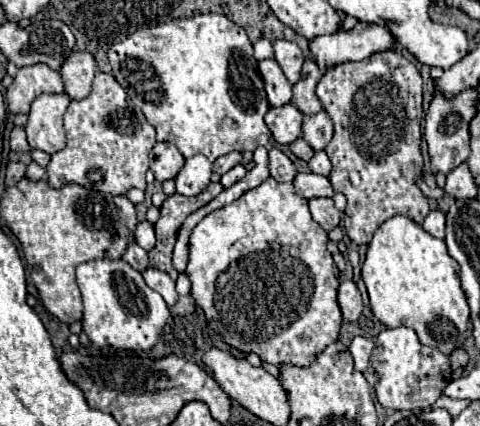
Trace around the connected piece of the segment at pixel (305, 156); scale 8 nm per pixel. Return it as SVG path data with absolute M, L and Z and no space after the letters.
M297 139L297 141L293 141L291 145L289 145L289 149L291 149L291 153L293 155L297 155L299 159L303 159L303 161L309 161L311 157L313 157L313 149L309 147L309 143L305 141L305 139Z

